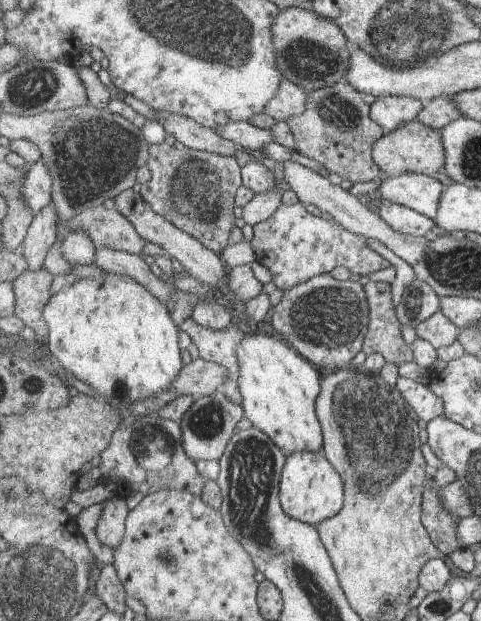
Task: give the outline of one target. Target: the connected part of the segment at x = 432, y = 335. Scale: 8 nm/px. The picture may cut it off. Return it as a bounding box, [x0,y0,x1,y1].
[415,309,459,349]

